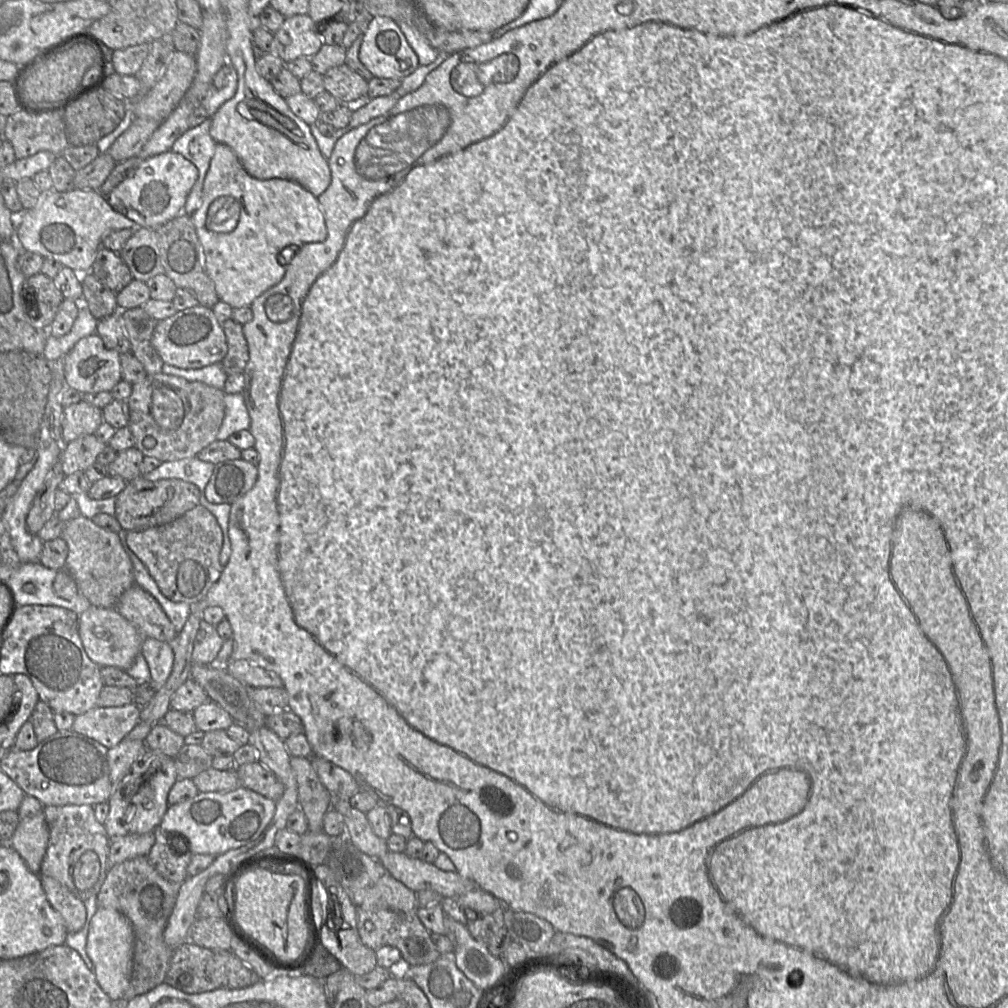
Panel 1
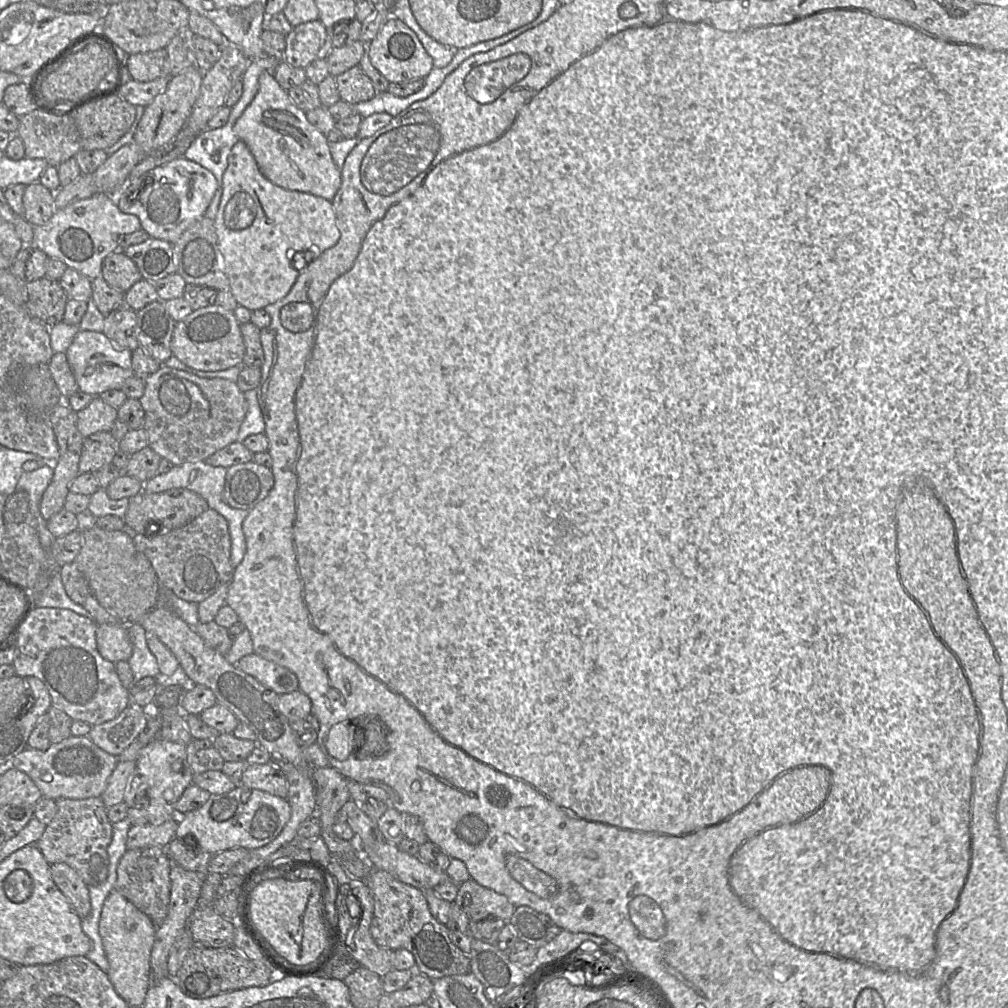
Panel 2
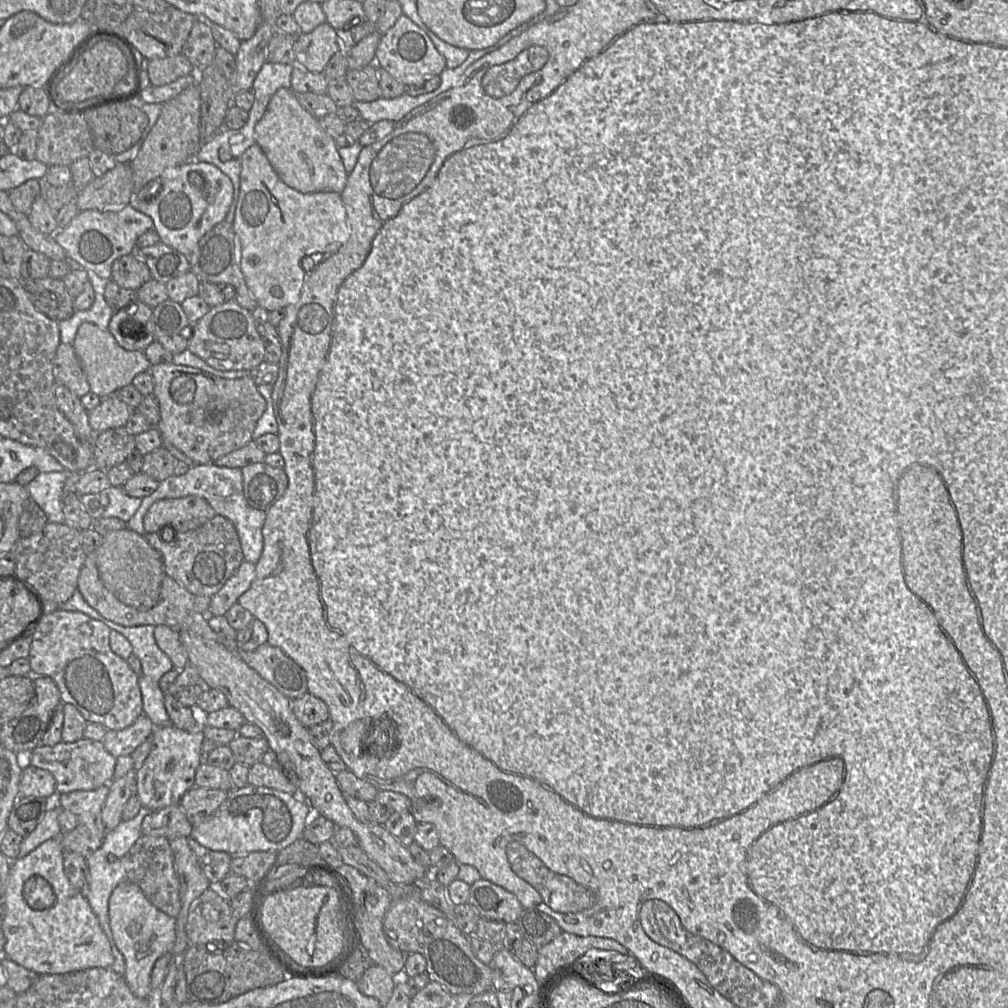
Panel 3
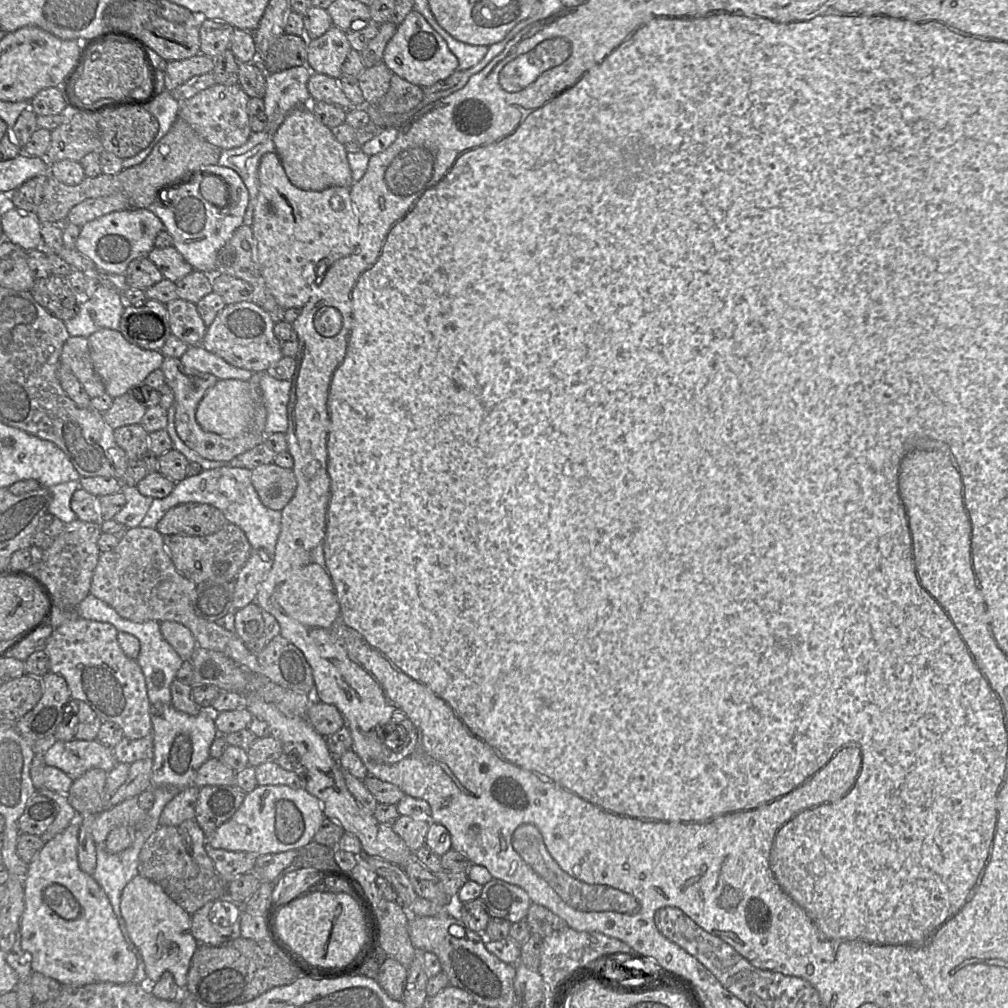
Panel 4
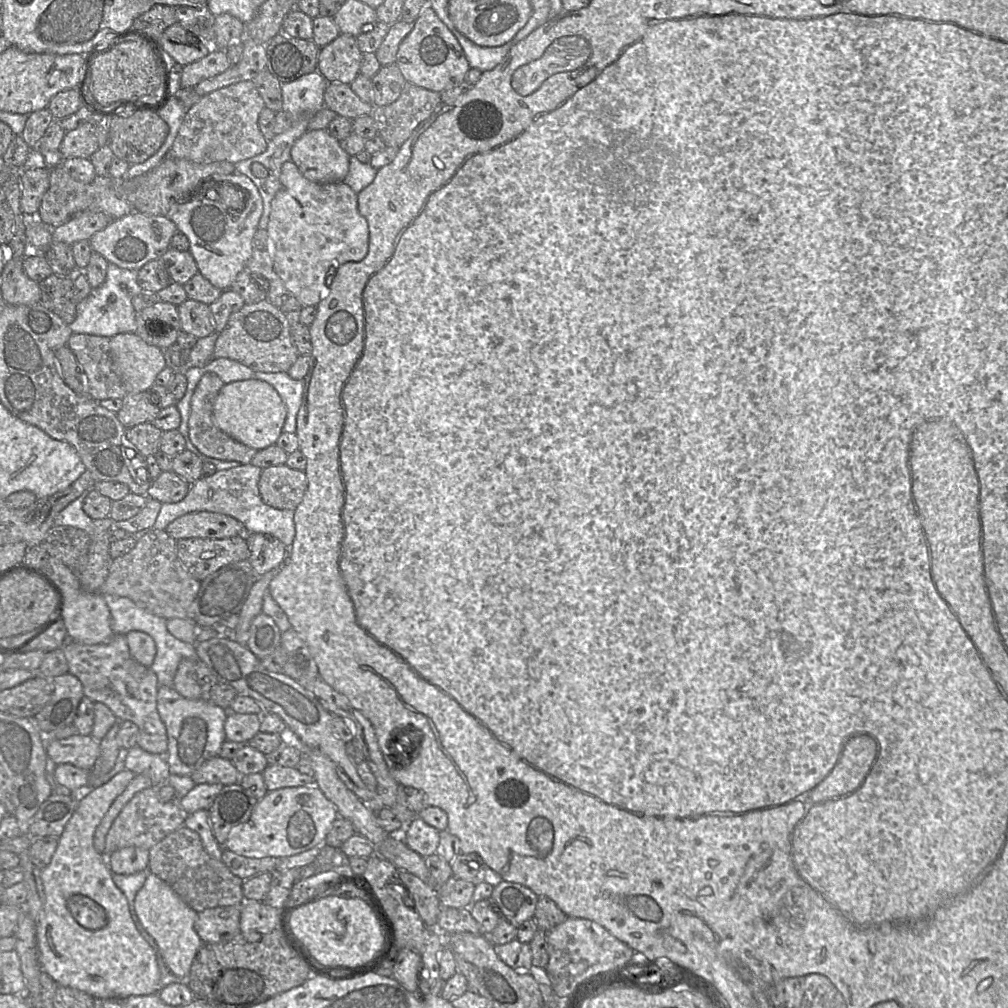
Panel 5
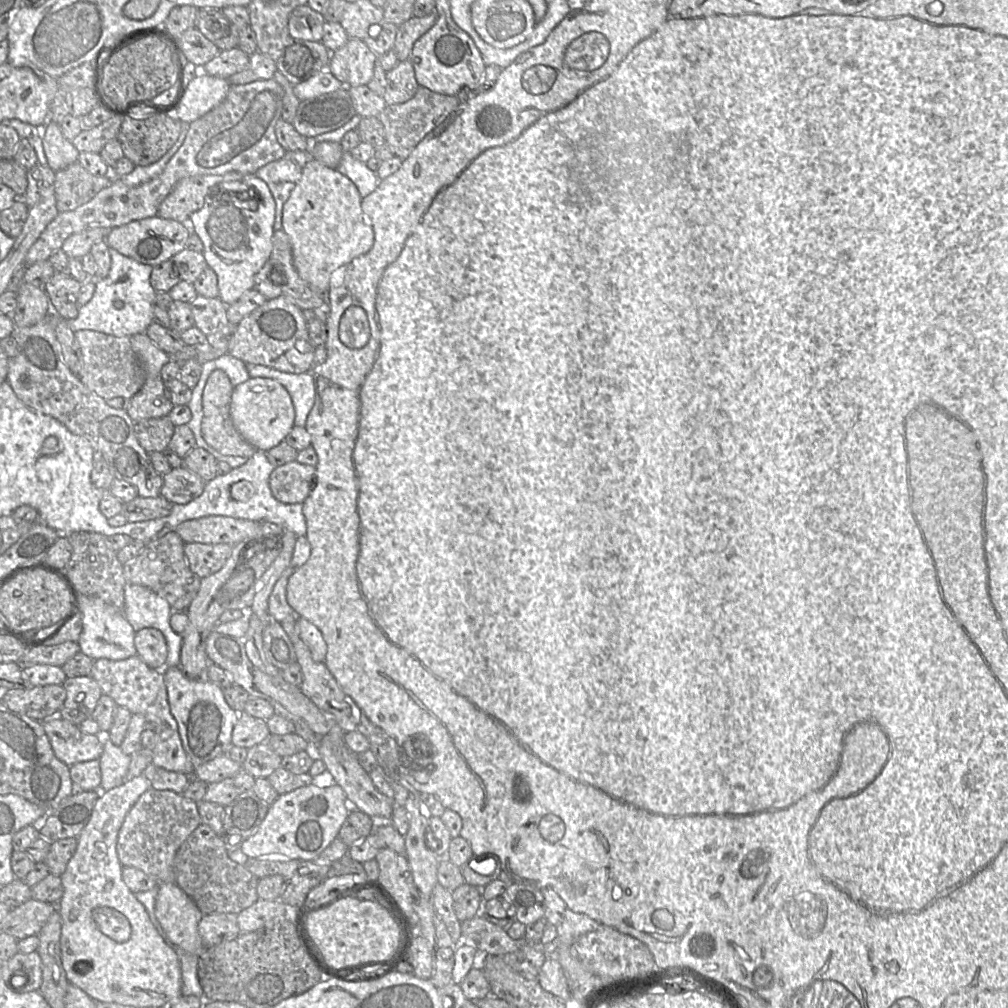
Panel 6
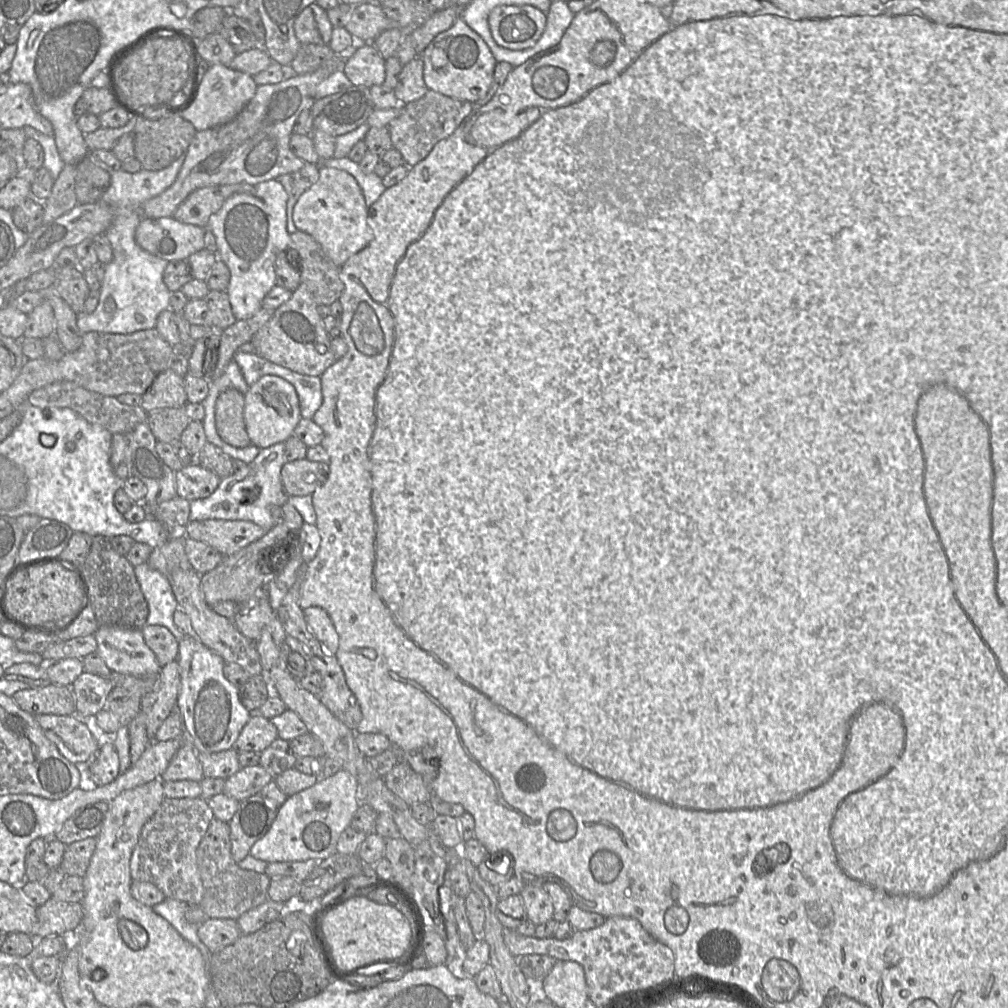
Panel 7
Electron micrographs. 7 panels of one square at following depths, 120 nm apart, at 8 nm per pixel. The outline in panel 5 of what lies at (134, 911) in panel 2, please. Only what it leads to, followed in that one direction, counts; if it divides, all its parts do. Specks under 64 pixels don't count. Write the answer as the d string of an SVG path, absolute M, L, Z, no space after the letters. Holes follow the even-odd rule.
M154 874L147 876L137 892L134 898L134 911L138 921L155 940L163 962L169 970L176 976L188 977L193 961L203 945L195 930L198 913L165 881Z

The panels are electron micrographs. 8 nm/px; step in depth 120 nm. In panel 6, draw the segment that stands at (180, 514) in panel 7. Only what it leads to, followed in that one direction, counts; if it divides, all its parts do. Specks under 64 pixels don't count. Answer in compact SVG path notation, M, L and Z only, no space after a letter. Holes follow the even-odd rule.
M138 495L133 500L123 503L121 513L127 518L128 522L141 522L167 517L172 506L173 503L161 496L153 498Z

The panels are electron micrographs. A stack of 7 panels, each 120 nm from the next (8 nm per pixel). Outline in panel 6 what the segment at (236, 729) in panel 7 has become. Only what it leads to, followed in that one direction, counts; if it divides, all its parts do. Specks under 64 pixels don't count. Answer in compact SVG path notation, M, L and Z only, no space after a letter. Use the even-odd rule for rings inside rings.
M179 666L165 668L163 674L170 711L178 724L183 749L194 767L226 754L233 746L232 731L239 713L229 707L222 688L206 678L187 677Z

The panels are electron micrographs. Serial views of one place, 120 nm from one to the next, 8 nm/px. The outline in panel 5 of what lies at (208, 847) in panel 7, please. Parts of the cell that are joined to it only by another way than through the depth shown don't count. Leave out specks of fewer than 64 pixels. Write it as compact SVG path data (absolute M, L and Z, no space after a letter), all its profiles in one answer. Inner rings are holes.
M184 826L173 831L149 849L147 869L151 874L165 881L197 913L219 906L242 905L245 901L242 891L243 880L234 875L221 860L212 858L204 849L200 836Z

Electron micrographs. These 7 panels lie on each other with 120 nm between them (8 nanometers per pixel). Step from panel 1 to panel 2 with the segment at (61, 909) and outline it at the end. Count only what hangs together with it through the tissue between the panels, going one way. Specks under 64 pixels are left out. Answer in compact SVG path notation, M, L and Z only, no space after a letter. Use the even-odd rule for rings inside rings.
M65 863L51 864L50 871L56 886L69 900L76 914L83 920L91 910L87 885L76 870Z

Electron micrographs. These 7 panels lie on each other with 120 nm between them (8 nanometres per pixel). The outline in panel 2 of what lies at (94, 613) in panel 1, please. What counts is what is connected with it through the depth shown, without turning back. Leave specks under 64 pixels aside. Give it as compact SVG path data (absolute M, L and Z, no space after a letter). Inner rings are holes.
M98 624L96 642L100 655L110 662L128 661L131 657L133 646L127 624Z

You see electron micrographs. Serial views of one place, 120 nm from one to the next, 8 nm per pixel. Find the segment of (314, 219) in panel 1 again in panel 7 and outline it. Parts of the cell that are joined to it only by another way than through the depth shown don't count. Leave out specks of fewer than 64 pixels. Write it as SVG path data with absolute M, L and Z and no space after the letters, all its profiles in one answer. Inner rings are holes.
M319 166L319 179L298 199L293 208L296 228L312 236L325 255L341 267L354 254L365 249L374 239L368 206L356 179L340 169Z

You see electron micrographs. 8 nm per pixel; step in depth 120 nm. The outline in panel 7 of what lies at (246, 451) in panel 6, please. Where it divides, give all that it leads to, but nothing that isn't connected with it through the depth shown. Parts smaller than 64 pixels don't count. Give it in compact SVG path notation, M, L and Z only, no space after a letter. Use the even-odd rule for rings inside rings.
M234 388L221 392L216 401L215 424L227 444L244 448L251 444L244 420L244 394Z

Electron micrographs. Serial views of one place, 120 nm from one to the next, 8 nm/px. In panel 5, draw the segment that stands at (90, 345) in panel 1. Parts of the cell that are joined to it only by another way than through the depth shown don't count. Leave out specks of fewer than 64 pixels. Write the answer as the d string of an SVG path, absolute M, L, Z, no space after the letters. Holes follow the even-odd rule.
M124 333L110 338L113 367L127 393L147 391L165 368L164 352L147 344L135 333Z

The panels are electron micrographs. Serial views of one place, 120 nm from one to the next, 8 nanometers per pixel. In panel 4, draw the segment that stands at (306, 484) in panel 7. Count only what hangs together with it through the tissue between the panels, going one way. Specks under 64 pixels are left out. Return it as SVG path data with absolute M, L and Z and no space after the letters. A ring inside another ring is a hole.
M273 462L254 468L251 481L263 505L279 511L289 503L297 488L292 468L283 468Z

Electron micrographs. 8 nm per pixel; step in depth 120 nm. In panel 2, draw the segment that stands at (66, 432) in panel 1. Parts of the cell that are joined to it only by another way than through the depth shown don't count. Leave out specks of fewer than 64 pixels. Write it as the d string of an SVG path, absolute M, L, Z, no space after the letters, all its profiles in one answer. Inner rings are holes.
M99 396L77 413L77 429L85 437L111 430L117 421L117 409L106 404Z

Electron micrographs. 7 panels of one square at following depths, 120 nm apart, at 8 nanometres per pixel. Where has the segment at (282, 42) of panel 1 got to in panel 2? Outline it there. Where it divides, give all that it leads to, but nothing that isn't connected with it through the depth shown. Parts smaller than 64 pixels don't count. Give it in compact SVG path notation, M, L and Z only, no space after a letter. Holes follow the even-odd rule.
M319 20L293 27L285 40L283 61L301 69L305 69L313 61L325 59L333 49L329 33Z

